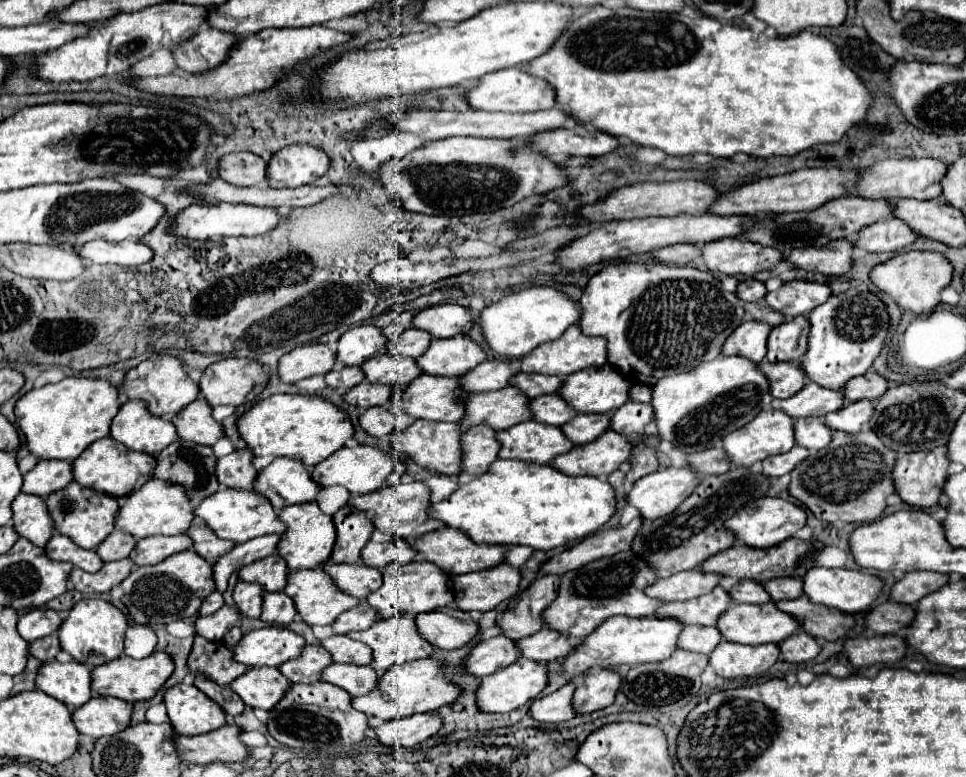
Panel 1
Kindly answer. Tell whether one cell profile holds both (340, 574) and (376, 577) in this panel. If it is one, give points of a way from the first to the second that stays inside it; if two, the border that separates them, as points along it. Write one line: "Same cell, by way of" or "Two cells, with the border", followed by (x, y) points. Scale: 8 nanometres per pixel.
Same cell, by way of (359, 573)

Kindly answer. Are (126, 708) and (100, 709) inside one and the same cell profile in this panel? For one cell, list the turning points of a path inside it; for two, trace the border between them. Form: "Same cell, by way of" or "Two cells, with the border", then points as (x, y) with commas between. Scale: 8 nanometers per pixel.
Same cell, by way of (113, 708)

